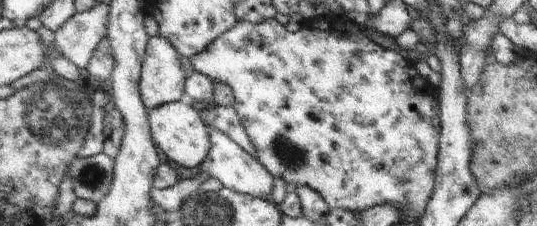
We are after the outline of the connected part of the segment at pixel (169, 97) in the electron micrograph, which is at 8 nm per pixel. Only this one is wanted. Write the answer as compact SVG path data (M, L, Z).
M163 34L149 36L147 56L143 64L143 78L141 78L141 98L147 110L163 104L171 104L171 102L181 102L181 98L187 98L185 86L189 78L185 76L185 66L181 58L183 58L181 52L175 48L175 44L169 38L165 38Z

